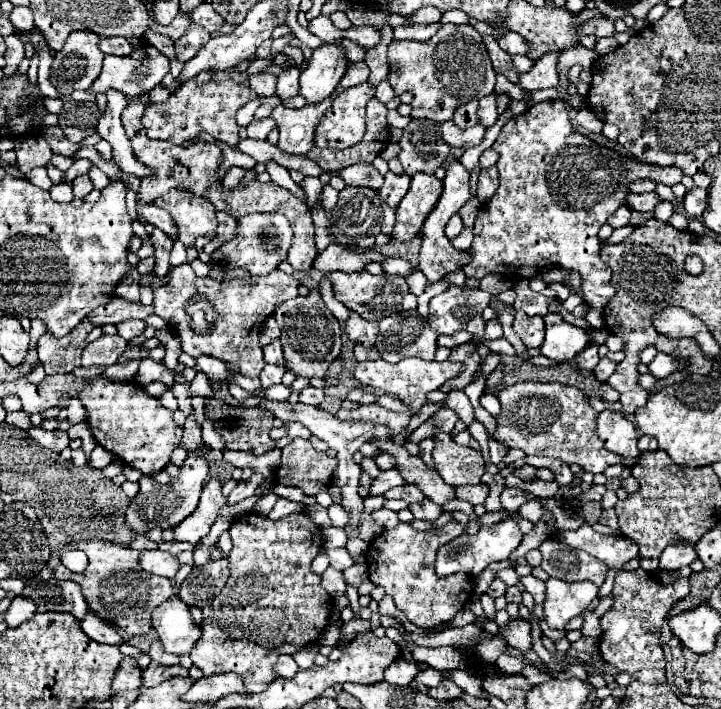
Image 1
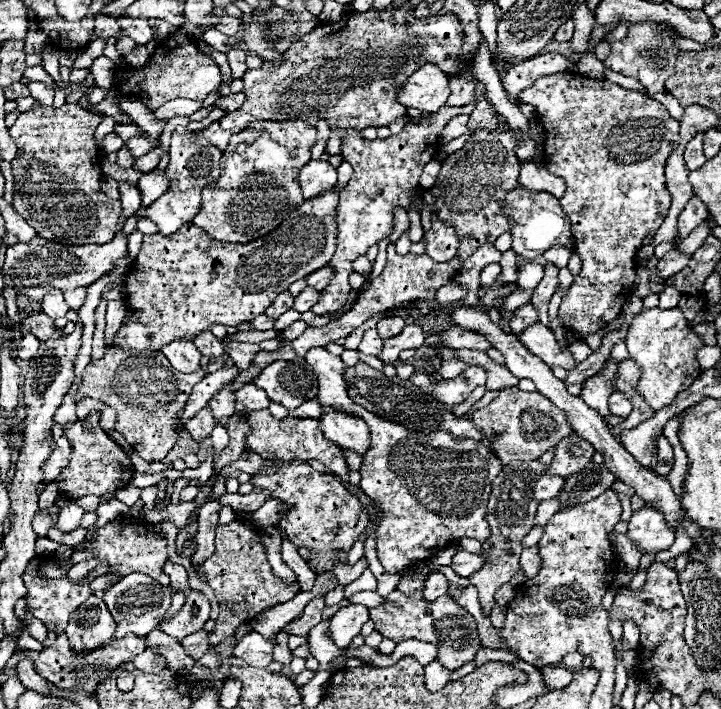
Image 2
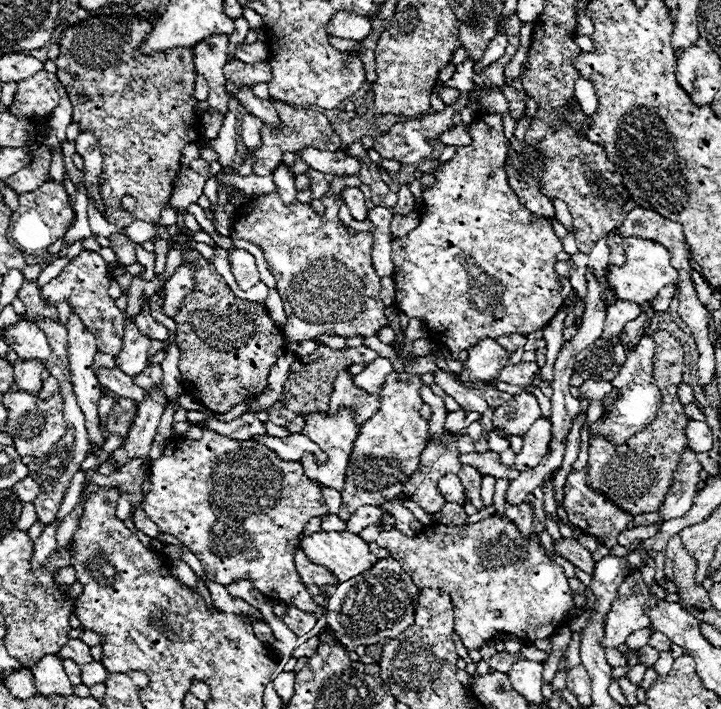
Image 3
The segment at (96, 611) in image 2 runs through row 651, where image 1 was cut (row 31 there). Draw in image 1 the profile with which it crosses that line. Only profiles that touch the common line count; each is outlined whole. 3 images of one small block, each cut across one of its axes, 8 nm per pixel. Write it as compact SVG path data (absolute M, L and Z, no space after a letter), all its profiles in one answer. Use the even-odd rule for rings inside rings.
M76 30L68 36L64 48L54 54L50 82L62 94L74 90L88 90L100 76L104 52L98 48L100 36L96 32Z

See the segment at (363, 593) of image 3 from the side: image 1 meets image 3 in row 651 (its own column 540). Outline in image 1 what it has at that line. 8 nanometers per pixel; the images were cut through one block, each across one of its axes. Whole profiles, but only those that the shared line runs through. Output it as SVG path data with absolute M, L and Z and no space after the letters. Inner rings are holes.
M546 314L544 322L546 338L544 344L540 346L540 354L558 364L574 360L590 342L582 328L564 322L560 314Z

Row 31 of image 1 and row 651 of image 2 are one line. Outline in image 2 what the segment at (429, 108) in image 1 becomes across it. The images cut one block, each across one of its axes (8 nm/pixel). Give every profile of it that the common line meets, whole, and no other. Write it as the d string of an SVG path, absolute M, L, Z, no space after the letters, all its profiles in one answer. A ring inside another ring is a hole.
M394 590L386 596L382 606L370 610L370 620L376 624L376 630L382 632L384 638L394 640L396 644L402 640L420 640L420 642L436 644L438 660L442 662L442 666L450 670L456 670L462 664L474 660L480 648L476 620L462 606L458 606L448 594L428 602L424 600L422 592L414 592L412 596L406 596L400 590Z

